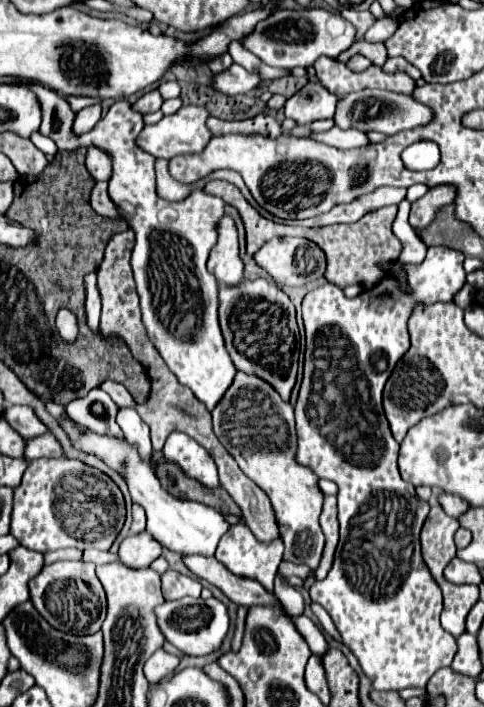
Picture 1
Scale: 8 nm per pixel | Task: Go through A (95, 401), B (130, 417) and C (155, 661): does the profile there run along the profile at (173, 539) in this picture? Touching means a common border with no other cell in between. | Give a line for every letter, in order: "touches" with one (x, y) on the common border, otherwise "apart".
A: touches (91, 429)
B: touches (136, 450)
C: apart

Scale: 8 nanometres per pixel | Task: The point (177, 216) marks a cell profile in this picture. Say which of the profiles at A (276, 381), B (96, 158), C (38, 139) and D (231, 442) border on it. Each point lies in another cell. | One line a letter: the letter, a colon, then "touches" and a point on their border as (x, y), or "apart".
A: touches (221, 331)
B: touches (107, 154)
C: touches (50, 139)
D: touches (226, 391)

